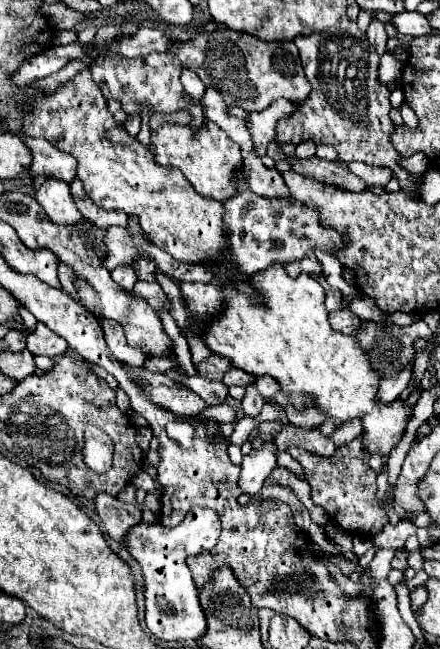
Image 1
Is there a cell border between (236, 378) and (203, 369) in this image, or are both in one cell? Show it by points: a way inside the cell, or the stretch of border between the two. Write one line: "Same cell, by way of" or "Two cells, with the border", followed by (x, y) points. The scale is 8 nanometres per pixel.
Two cells, with the border (222, 380), (223, 376), (225, 375), (225, 372), (228, 372), (230, 370), (230, 367), (232, 367)

